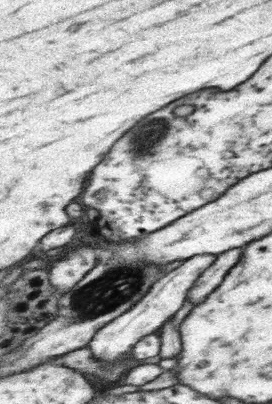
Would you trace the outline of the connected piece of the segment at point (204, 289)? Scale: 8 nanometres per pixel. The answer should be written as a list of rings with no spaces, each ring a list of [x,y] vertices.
[[[245,247],[230,249],[217,256],[217,260],[200,276],[200,280],[188,292],[187,301],[196,303],[198,307],[198,303],[202,303],[216,287],[220,287],[220,283],[230,273],[230,269],[238,265],[238,261],[242,259],[244,249]]]

